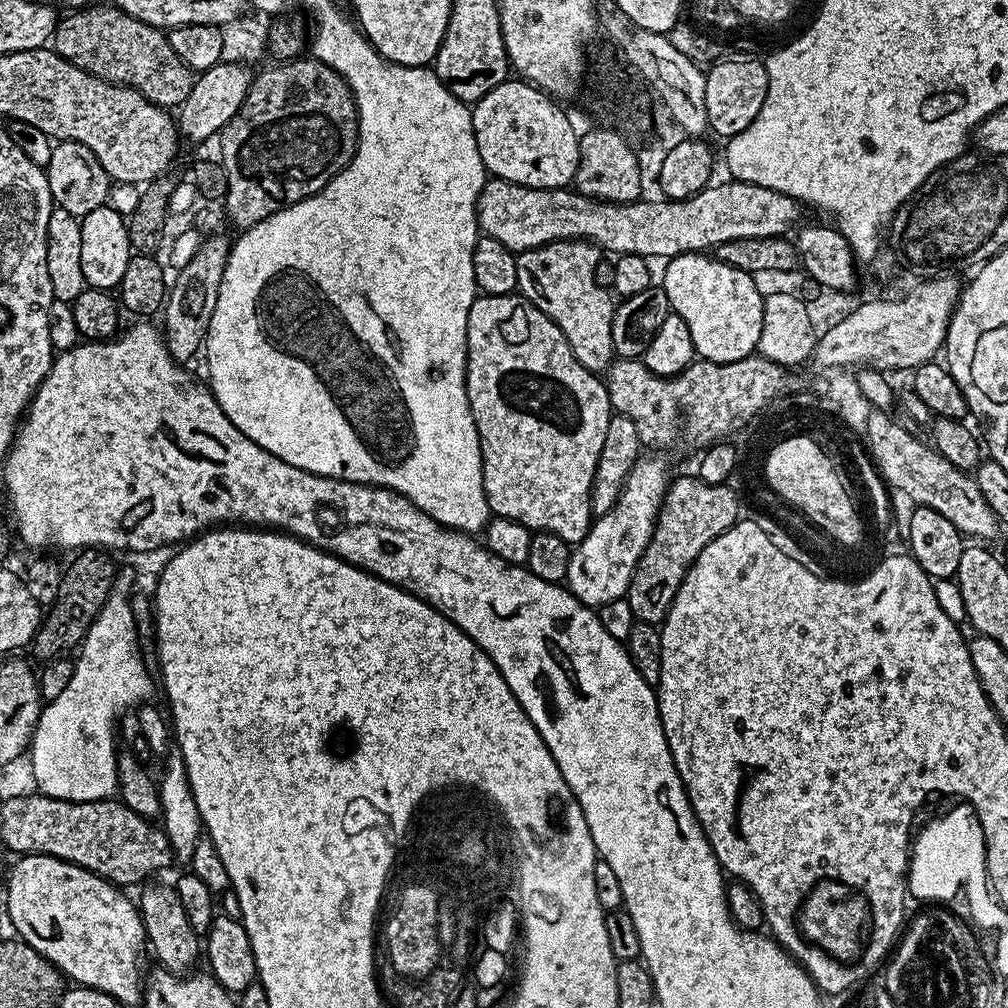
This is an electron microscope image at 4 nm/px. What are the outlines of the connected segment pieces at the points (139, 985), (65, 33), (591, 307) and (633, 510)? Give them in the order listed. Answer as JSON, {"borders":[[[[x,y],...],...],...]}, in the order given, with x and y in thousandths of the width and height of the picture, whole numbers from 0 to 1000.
{"borders":[[[[31,847],[21,848],[17,853],[20,854],[13,859],[12,866],[8,869],[8,913],[16,920],[15,928],[23,933],[24,936],[30,938],[34,943],[41,944],[68,973],[74,974],[76,977],[84,980],[92,980],[98,984],[109,986],[117,994],[121,994],[125,998],[131,998],[131,996],[138,997],[143,987],[143,973],[145,971],[145,959],[143,960],[145,930],[138,900],[136,900],[132,894],[130,897],[130,895],[119,886],[122,884],[120,884],[116,878],[112,877],[111,874],[102,873],[97,867],[93,867],[84,861],[79,861],[75,857],[59,853],[53,849],[34,849]]],[[[99,4],[96,8],[76,8],[61,15],[52,32],[50,47],[65,62],[111,83],[132,87],[150,103],[164,109],[178,108],[188,97],[192,72],[173,54],[166,35],[145,22],[137,22],[137,18],[129,18],[120,8]]],[[[551,238],[536,246],[527,246],[512,255],[515,293],[538,308],[558,327],[565,347],[581,367],[602,370],[609,356],[607,311],[609,298],[591,279],[591,261],[597,255],[596,247],[578,238]]],[[[639,450],[629,458],[613,498],[599,512],[590,513],[581,534],[567,544],[562,582],[588,605],[622,588],[631,560],[651,525],[651,515],[665,479],[663,460],[655,452],[658,451]]]]}

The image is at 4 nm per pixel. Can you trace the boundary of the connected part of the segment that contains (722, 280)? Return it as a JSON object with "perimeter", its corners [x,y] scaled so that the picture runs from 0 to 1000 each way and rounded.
{"perimeter":[[[676,252],[660,262],[657,285],[663,304],[685,326],[689,352],[713,361],[747,352],[756,331],[758,295],[748,286],[746,271],[720,264],[702,252]]]}

